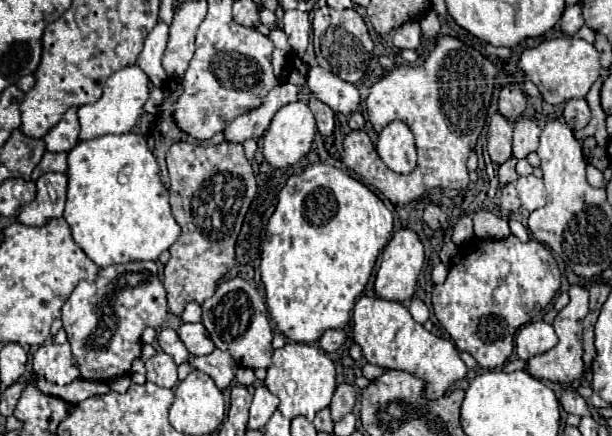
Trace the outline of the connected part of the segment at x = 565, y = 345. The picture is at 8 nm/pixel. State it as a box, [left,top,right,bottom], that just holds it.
[525,286,589,384]

